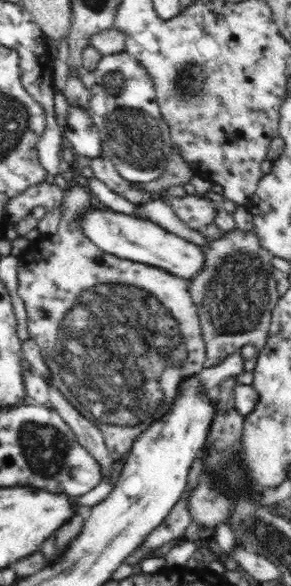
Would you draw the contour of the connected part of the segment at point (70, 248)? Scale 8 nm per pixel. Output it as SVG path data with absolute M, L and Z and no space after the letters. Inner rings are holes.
M81 183L74 185L69 188L68 191L66 191L66 201L65 201L65 207L66 207L66 213L62 214L62 217L60 219L58 230L55 235L49 235L47 237L41 236L36 241L32 241L31 245L23 252L23 254L18 258L18 264L17 264L17 293L19 294L19 297L23 300L25 309L27 311L27 321L28 321L28 330L30 333L30 337L35 340L35 343L39 345L41 348L42 354L43 354L43 360L45 360L45 364L47 364L47 367L51 370L52 375L52 383L53 386L58 387L60 392L74 405L74 407L87 419L90 419L98 428L101 430L101 433L103 434L103 439L105 440L105 445L107 446L107 449L109 449L109 455L114 459L114 461L119 461L129 449L131 449L132 443L135 441L135 438L140 434L143 433L154 421L157 421L169 408L170 405L173 405L173 402L175 401L176 395L178 394L178 387L183 383L183 379L187 379L188 377L195 377L197 376L200 371L204 368L204 363L206 360L206 345L205 340L203 339L201 328L200 328L200 319L198 316L198 309L197 306L194 304L194 301L192 300L192 295L190 294L190 291L187 288L187 280L177 276L173 275L167 270L155 267L155 266L148 266L142 263L137 263L134 261L125 261L125 259L121 259L120 257L105 253L102 251L102 249L97 248L90 240L83 234L83 230L80 229L78 226L78 223L76 222L80 215L83 212L86 212L89 208L95 208L93 204L91 203L90 196L85 192L85 189ZM165 307L167 307L167 311L171 311L171 313L167 313L167 319L165 319L165 323L161 323L159 321L159 317L157 317L157 311L159 309L163 309L165 311Z

